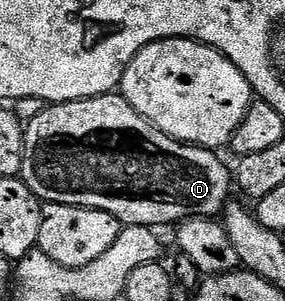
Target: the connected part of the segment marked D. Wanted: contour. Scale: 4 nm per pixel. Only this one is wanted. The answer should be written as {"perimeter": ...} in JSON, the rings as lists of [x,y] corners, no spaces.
{"perimeter":[[[120,94],[92,96],[86,100],[48,105],[39,118],[25,124],[25,153],[20,179],[44,203],[103,210],[122,225],[138,224],[156,229],[157,224],[177,226],[193,216],[213,218],[224,213],[231,200],[233,176],[230,165],[228,168],[217,156],[220,155],[216,151],[172,140],[147,118],[140,116]]]}

